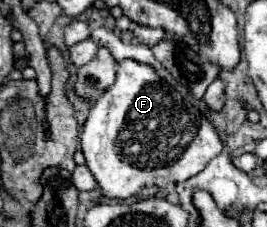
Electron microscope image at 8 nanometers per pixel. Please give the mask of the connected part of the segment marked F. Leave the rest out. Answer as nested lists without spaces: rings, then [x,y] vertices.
[[[123,60],[123,62],[119,62],[119,66],[117,66],[117,80],[115,80],[115,84],[113,84],[111,88],[107,88],[107,90],[101,94],[101,98],[93,104],[93,108],[89,110],[89,118],[87,118],[87,122],[85,122],[85,126],[83,126],[83,132],[81,132],[81,152],[85,154],[85,160],[87,160],[87,166],[89,166],[91,174],[97,178],[99,190],[101,190],[105,196],[109,196],[109,198],[125,200],[125,198],[137,194],[137,192],[139,192],[141,188],[145,188],[145,186],[159,186],[159,188],[163,188],[163,186],[173,184],[173,182],[183,182],[183,180],[187,180],[187,178],[199,174],[199,172],[207,166],[207,162],[209,162],[211,158],[215,158],[215,156],[223,150],[223,142],[221,142],[221,138],[219,138],[215,126],[211,124],[211,120],[209,120],[191,100],[183,98],[179,92],[177,92],[177,98],[173,98],[173,96],[171,96],[171,92],[173,92],[171,86],[159,86],[159,84],[161,84],[161,76],[157,74],[157,70],[155,70],[153,66],[141,64],[141,62],[137,62],[137,60]]]

